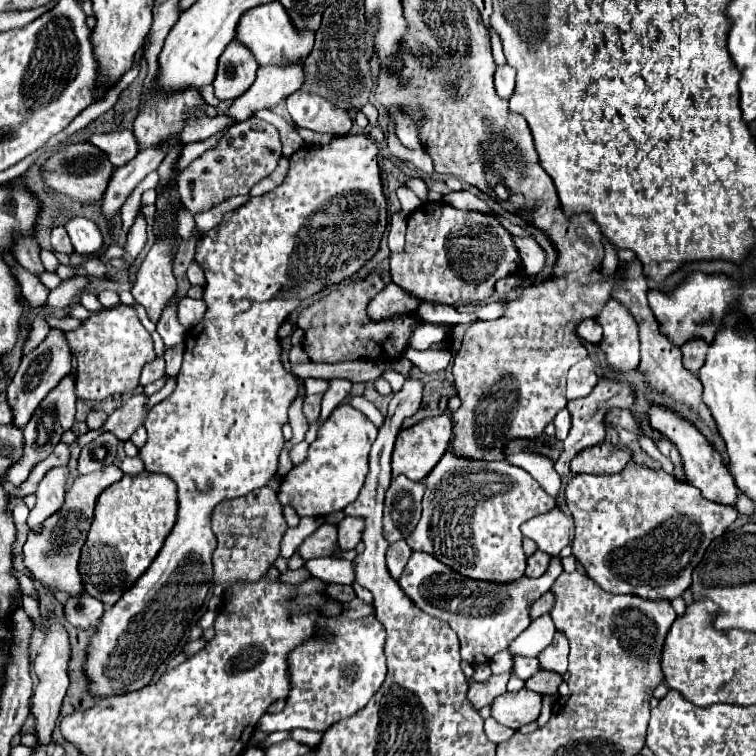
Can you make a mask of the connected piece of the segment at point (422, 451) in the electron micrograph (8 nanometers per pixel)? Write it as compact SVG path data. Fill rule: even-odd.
M435 416L435 418L425 418L411 428L401 428L395 440L395 450L393 450L393 478L399 474L405 474L409 480L423 480L433 466L439 462L443 452L447 450L447 444L451 440L453 426L447 416Z

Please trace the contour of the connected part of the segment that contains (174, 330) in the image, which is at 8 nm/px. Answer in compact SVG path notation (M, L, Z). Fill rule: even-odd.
M173 296L173 302L169 302L169 306L165 306L165 314L161 314L161 318L157 322L157 332L161 334L165 348L171 348L185 340L185 328L181 326L181 322L177 318L177 304L179 304L179 296Z

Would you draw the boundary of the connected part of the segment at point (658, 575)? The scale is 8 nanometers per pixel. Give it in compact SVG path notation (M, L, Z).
M631 460L619 474L605 474L605 476L597 476L597 474L575 474L571 476L567 488L565 488L565 500L569 504L569 512L575 520L575 540L573 540L573 556L577 558L577 562L585 568L587 576L591 580L595 580L603 590L611 592L611 594L635 594L641 598L649 598L649 600L673 600L677 596L681 596L689 586L691 586L691 574L695 570L695 566L701 562L705 548L711 544L713 538L717 538L719 534L723 534L739 516L735 506L721 506L719 502L709 502L707 498L701 496L701 492L695 486L689 486L689 482L677 482L671 474L667 474L665 470L653 470L649 466L637 464L635 460Z

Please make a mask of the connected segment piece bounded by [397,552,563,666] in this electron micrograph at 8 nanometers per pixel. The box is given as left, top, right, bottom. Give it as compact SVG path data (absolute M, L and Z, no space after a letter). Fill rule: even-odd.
M413 552L397 584L413 600L417 608L447 622L449 628L455 630L461 642L461 658L471 666L477 666L491 662L491 658L497 652L507 650L511 642L529 626L531 622L529 610L533 600L543 596L553 586L561 572L563 572L561 558L555 556L549 564L549 570L541 578L521 576L517 582L505 584L481 582L463 578L453 568L441 564L437 558L425 552Z

